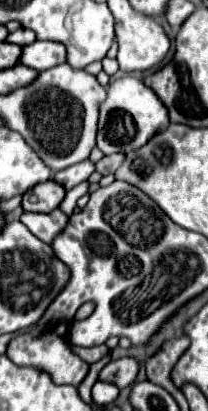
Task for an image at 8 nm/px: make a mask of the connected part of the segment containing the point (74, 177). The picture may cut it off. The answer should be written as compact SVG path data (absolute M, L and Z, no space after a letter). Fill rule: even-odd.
M83 160L83 162L79 162L79 164L73 164L73 166L69 166L69 168L61 170L61 172L57 172L57 174L53 176L53 180L55 180L57 184L61 184L65 190L69 190L69 188L73 188L75 184L87 180L87 178L93 174L93 166L95 166L93 162Z

